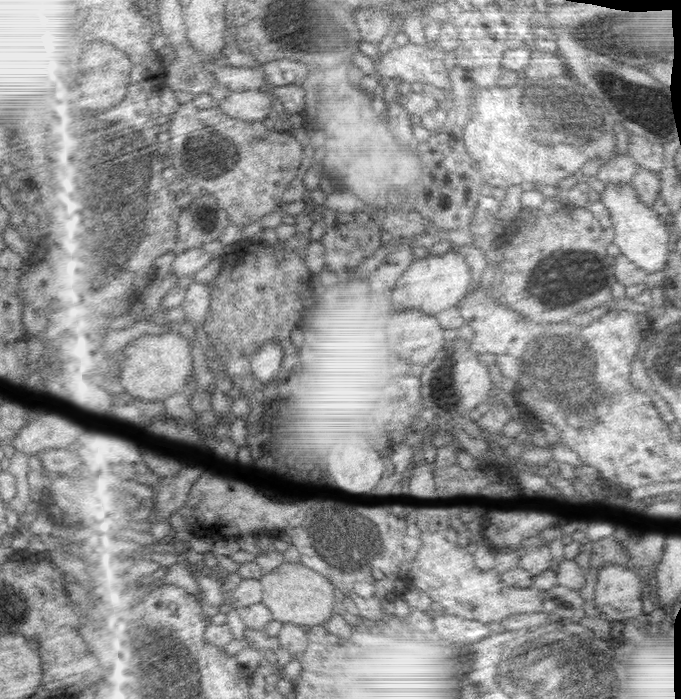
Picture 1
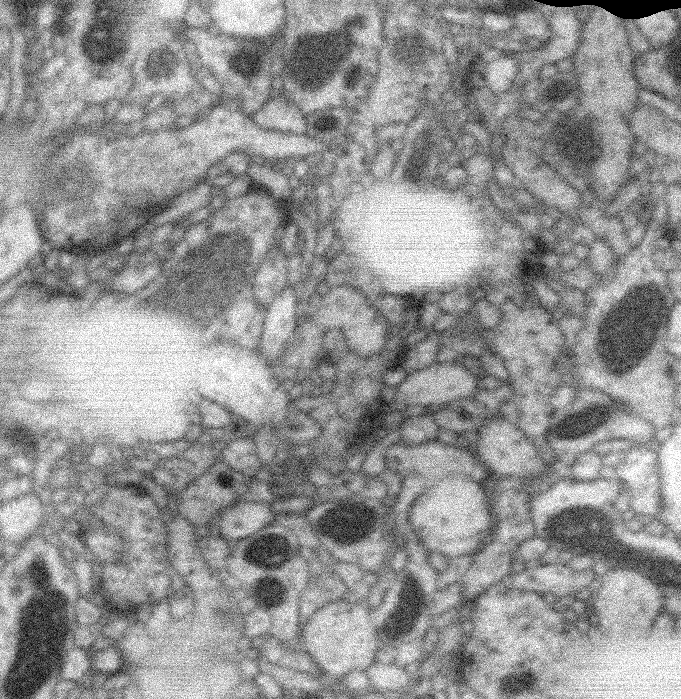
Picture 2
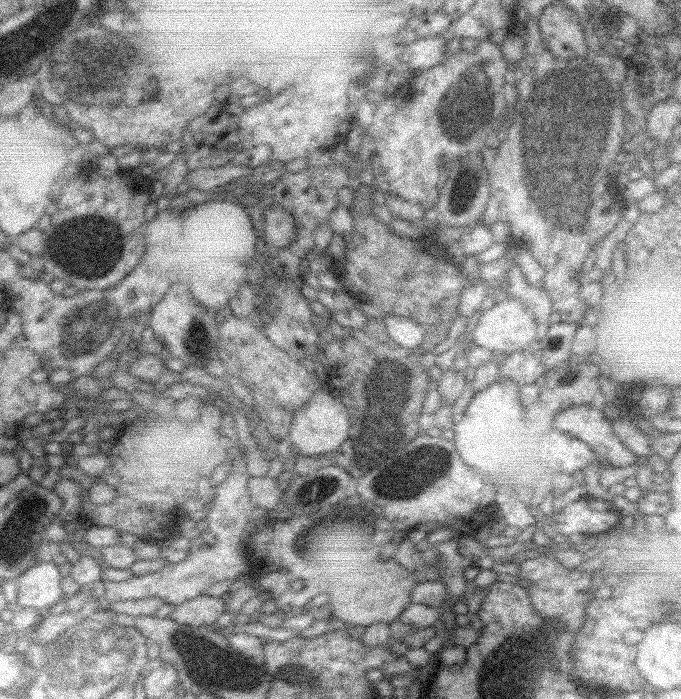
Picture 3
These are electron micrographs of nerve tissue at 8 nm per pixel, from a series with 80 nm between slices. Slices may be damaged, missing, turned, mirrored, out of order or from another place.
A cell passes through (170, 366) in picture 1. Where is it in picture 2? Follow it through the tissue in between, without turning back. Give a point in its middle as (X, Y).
(435, 385)

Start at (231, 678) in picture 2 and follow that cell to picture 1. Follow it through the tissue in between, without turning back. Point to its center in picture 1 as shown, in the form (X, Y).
(455, 630)

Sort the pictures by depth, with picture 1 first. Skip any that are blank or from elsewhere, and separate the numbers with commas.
1, 3, 2

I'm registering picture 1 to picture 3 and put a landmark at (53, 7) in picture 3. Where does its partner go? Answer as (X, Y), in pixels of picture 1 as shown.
(601, 64)

